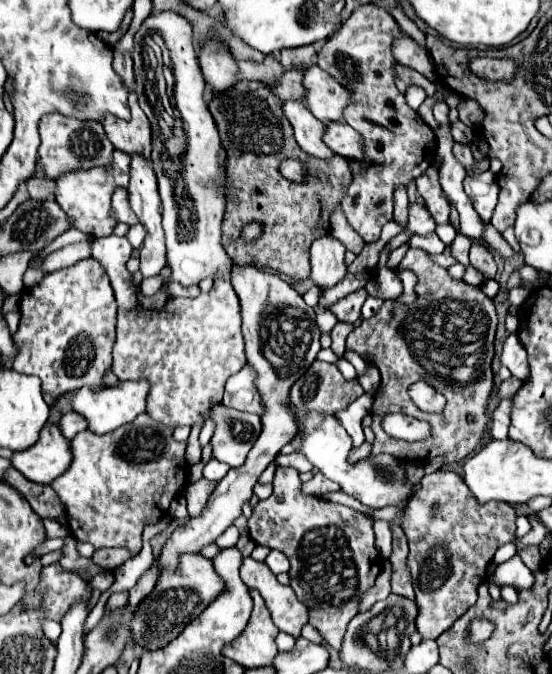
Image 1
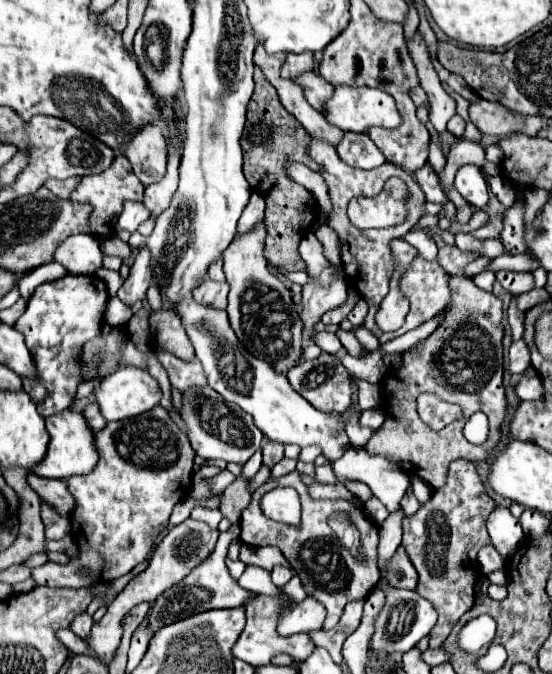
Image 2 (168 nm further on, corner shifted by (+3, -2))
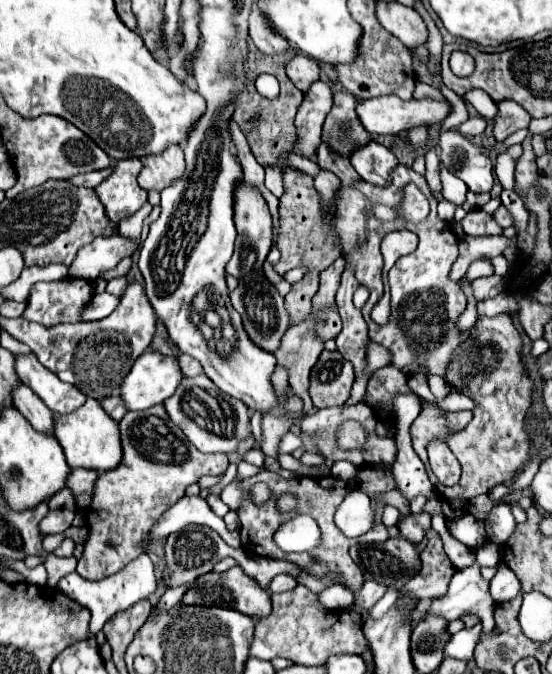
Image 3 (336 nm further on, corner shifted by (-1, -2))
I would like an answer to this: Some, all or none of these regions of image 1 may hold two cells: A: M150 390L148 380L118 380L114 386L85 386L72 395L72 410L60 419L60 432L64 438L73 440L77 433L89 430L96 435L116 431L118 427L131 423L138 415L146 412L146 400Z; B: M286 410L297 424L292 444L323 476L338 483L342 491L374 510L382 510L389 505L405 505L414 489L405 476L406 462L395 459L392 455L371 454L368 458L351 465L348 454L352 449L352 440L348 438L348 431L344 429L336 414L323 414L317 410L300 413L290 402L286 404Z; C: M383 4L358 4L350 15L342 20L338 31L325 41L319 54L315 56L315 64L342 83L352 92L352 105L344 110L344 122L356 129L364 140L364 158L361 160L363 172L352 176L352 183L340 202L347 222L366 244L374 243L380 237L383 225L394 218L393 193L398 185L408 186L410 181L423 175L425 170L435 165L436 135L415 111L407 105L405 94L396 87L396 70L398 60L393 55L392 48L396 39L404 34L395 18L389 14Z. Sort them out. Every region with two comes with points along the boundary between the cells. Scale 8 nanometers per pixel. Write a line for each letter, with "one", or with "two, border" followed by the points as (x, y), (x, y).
A: two, border (72, 410), (77, 411), (87, 421), (88, 429)
B: one
C: one

